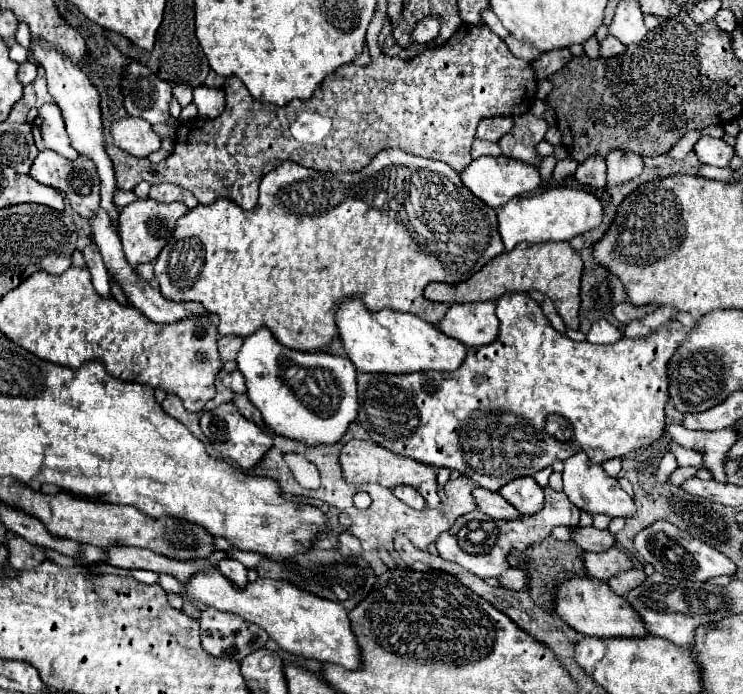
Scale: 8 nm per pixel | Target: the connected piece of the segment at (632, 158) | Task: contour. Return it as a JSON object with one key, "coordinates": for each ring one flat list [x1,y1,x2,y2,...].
{"coordinates":[[612,151,606,157,606,165,608,165,608,187,616,187,616,185,624,185,632,179,636,179,642,169,642,157,636,153,624,153,624,151]]}

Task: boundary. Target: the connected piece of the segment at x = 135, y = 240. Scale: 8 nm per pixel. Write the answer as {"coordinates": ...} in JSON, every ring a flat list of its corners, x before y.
{"coordinates":[[138,199,124,209,120,209,120,239,124,245,126,259,132,267,140,263,150,263,164,249,166,241,172,239,176,221,188,213,184,203,156,203,154,199]]}

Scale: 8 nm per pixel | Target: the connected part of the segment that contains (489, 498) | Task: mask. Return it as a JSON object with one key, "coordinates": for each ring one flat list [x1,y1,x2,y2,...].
{"coordinates":[[474,489,474,499,478,503,478,507,492,519,520,519,520,511,512,509,512,505,508,505,508,501,504,501,504,497,500,497,498,491,488,491,488,489]]}

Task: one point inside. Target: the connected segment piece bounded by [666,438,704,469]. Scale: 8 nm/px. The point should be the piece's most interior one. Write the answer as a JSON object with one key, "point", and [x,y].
{"point":[685,457]}

